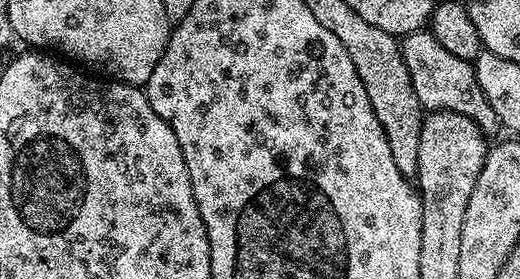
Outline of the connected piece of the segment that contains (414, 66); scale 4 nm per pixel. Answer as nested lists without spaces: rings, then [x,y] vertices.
[[[428,30],[412,32],[400,41],[403,62],[407,64],[407,74],[411,74],[411,86],[415,86],[415,95],[419,98],[422,109],[429,112],[454,112],[463,114],[479,126],[486,137],[493,138],[496,132],[502,131],[499,117],[487,103],[483,90],[479,90],[479,82],[475,78],[472,63],[463,58],[455,58],[439,42],[435,42],[433,33]]]

